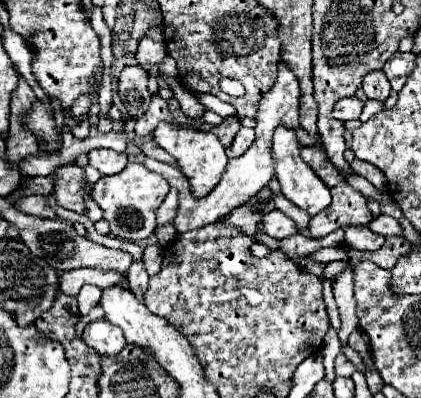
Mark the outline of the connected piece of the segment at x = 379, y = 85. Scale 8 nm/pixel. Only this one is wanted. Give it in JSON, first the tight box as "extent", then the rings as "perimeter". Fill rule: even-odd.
{"extent":[362,71,390,101],"perimeter":[[[372,71],[364,77],[362,81],[362,89],[366,93],[368,99],[376,99],[376,101],[386,101],[390,95],[390,81],[386,79],[386,75],[382,71]]]}

